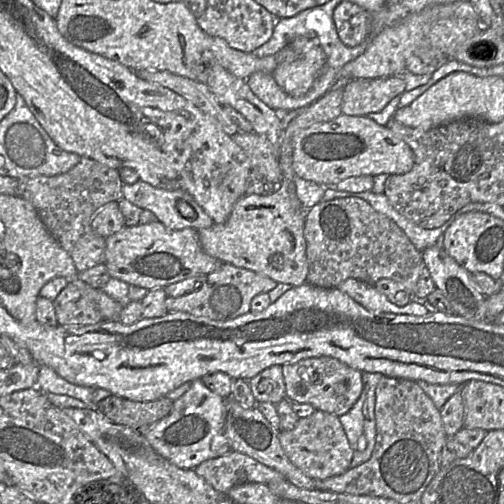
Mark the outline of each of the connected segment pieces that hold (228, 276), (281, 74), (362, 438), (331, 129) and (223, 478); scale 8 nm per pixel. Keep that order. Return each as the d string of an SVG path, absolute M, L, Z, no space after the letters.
M223 263L219 269L207 275L203 285L194 292L177 298L167 297L165 306L170 312L186 312L198 317L207 317L212 320L226 321L250 312L252 299L261 293L268 293L277 286L273 279Z
M305 37L297 38L277 54L278 64L271 75L284 92L300 97L310 90L326 61L319 44Z
M362 372L363 390L356 404L339 420L353 449L350 468L366 461L372 455L376 440L375 391L384 377L381 373Z
M340 115L336 119L328 122L319 123L313 125L301 132L294 137L294 154L293 154L293 169L297 177L305 179L311 182L321 184L323 186L335 186L341 180L354 176L378 176L378 175L389 175L389 174L404 174L409 172L414 166L414 153L412 149L399 137L397 137L392 131L386 126L381 126L369 119L366 116L346 116Z
M233 450L223 456L203 461L194 471L222 494L240 484L267 484L271 481L285 480L278 471Z

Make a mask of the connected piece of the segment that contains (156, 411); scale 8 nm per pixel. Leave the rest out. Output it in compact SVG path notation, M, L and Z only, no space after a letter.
M111 394L97 404L97 410L110 421L144 434L171 412L173 403L166 396L149 402L135 402Z

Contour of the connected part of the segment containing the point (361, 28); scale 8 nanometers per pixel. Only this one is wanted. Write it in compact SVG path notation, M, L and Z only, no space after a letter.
M342 2L333 12L333 22L342 43L348 47L355 47L369 35L372 16L356 4Z

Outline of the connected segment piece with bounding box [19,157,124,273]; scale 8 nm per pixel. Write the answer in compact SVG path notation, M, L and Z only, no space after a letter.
M82 157L81 161L66 173L56 176L37 176L19 181L20 197L35 207L49 232L71 256L78 273L105 263L106 238L92 230L91 219L96 211L106 204L123 199L124 184L118 169L108 167L91 158Z

